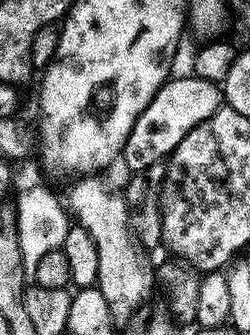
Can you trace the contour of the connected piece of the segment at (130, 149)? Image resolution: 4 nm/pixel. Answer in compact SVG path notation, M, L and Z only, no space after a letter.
M188 74L180 80L168 79L157 90L155 97L145 106L145 110L137 118L129 138L125 142L122 154L125 156L132 173L143 174L155 163L166 161L181 138L193 130L205 118L209 118L221 106L221 88L216 81L202 80L200 76Z

